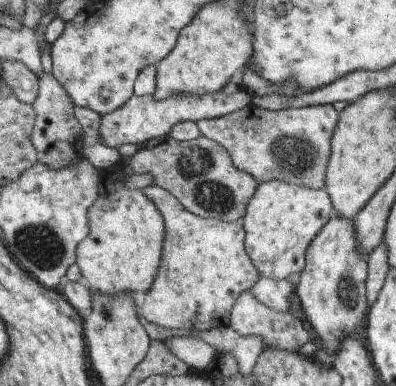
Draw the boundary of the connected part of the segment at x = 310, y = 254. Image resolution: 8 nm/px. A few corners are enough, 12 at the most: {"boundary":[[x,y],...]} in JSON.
{"boundary":[[332,216],[293,288],[327,354],[360,334],[367,256]]}

